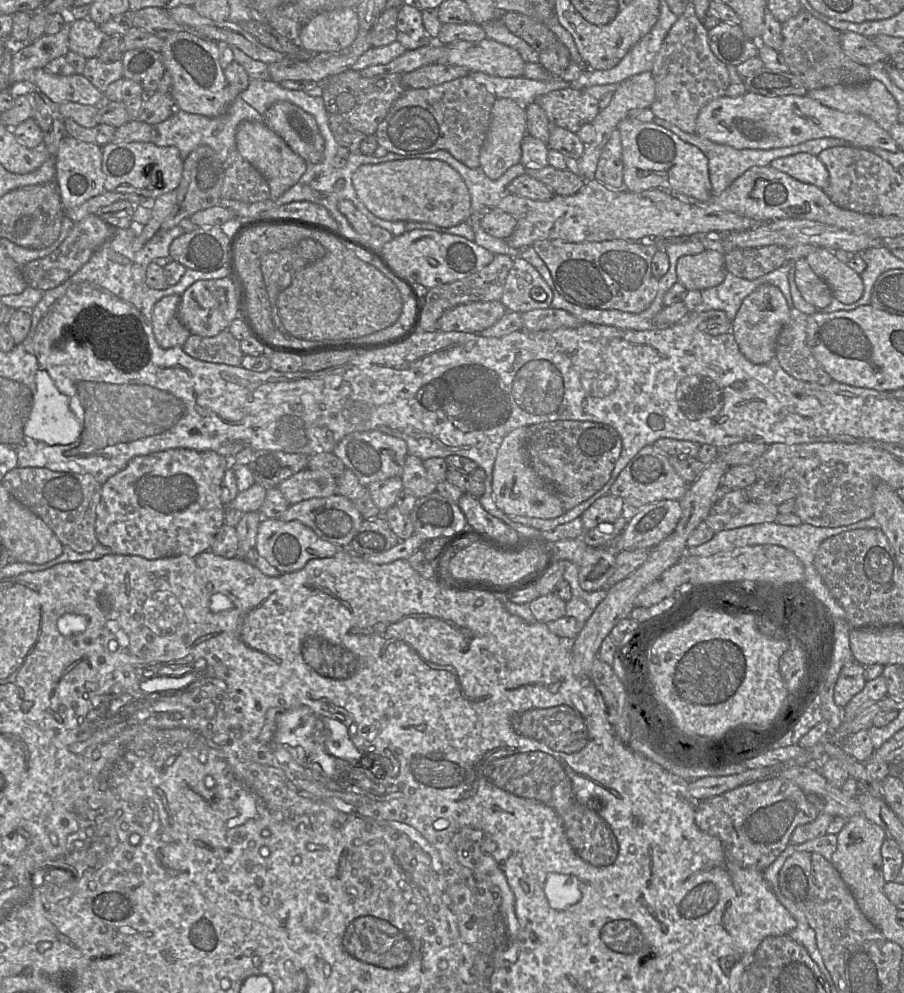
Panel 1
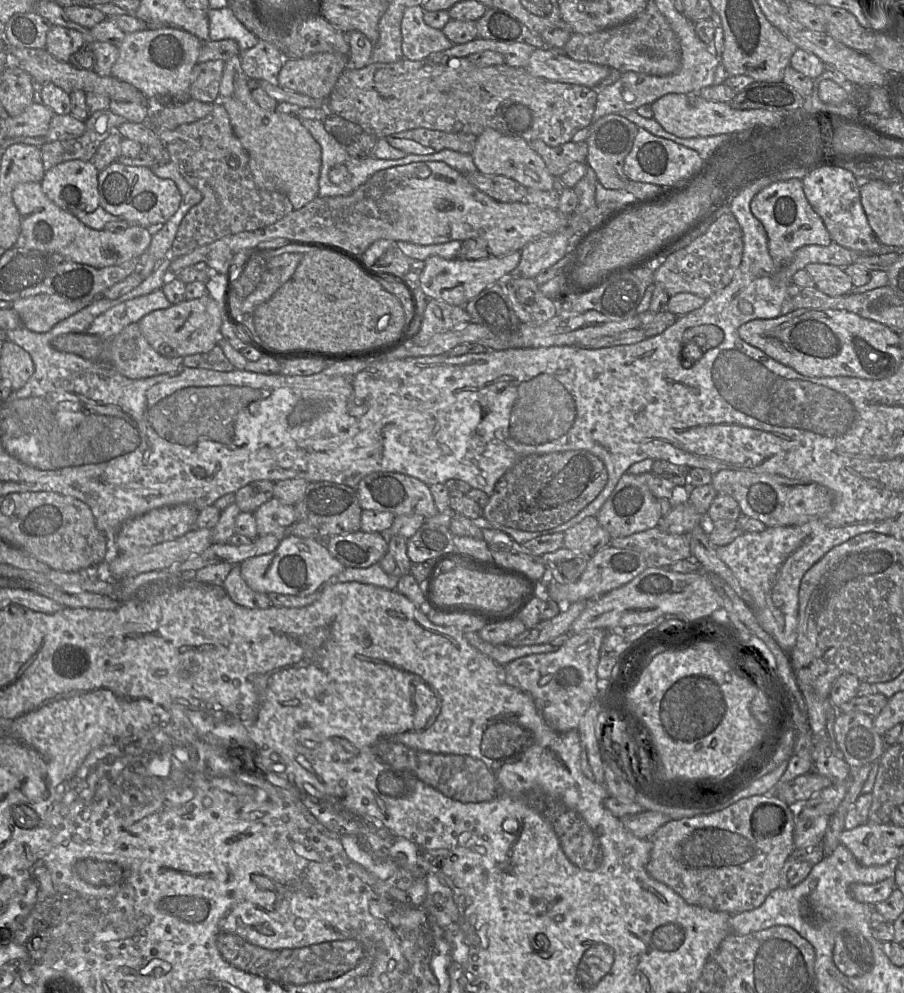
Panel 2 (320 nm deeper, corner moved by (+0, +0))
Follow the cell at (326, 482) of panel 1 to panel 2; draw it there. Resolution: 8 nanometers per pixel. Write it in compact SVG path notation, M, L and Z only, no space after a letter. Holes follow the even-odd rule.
M275 497L262 504L253 512L258 536L286 535L288 528L296 522L295 507L284 505Z

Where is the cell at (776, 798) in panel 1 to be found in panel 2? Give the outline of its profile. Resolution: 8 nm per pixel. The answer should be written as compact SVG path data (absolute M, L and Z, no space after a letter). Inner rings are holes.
M764 794L763 795L754 795L754 796L751 796L751 797L748 797L748 798L743 798L743 799L737 801L736 803L730 805L729 807L727 807L723 810L713 812L713 813L710 813L710 814L703 814L703 815L697 815L697 816L689 817L689 818L671 820L668 823L664 824L662 827L660 827L650 838L644 838L644 839L650 839L651 843L652 843L650 860L649 860L649 862L647 864L647 867L646 867L647 872L649 873L649 875L653 879L667 885L671 889L673 889L688 904L700 906L700 907L703 907L703 908L706 908L706 909L709 909L709 910L712 910L712 911L726 912L730 915L737 914L737 913L744 912L744 911L753 910L753 909L761 906L763 904L763 902L765 901L766 897L770 894L770 892L772 892L773 890L775 890L776 888L779 887L779 878L780 878L781 869L782 869L785 861L789 858L789 856L791 855L791 853L795 849L795 846L794 846L795 822L796 822L796 807L789 806L785 802L781 801L776 795L764 795Z

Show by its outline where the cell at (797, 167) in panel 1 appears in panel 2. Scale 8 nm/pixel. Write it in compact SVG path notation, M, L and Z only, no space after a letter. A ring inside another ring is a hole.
M821 167L802 179L803 191L814 211L821 217L832 241L861 255L879 254L881 243L871 229L860 200L858 180L847 169Z

